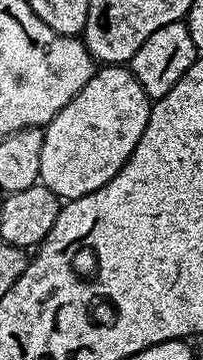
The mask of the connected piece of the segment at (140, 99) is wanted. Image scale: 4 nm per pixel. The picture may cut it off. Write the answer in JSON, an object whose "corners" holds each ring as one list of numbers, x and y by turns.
{"corners":[[106,64,95,69,94,74,76,92,76,96,42,131,44,148,40,148,40,182,47,186,59,199,69,200,88,196,88,192,96,192,130,159,130,153,136,148,144,128,148,124,152,100,140,88,140,80,130,71,126,64]]}

